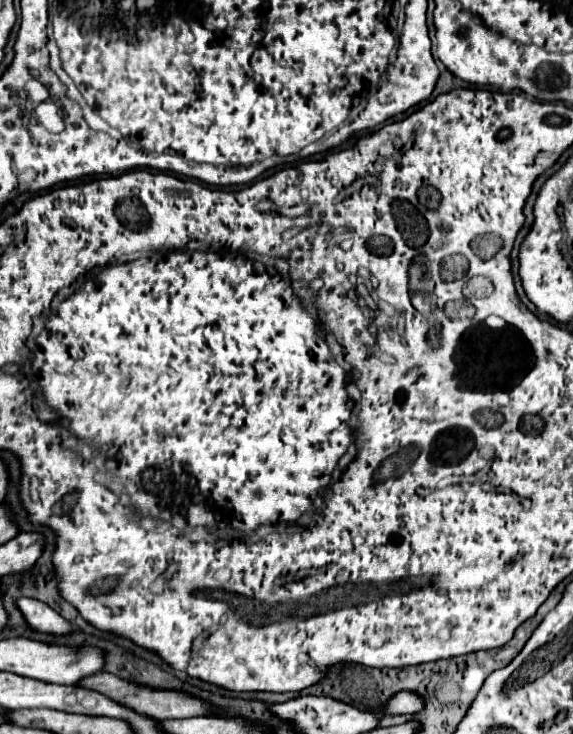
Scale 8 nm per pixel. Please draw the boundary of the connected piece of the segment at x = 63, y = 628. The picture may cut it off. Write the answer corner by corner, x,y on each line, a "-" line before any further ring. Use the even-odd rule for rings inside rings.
21,597
17,601
19,609
23,611
29,627
43,631
43,633
55,633
55,635
65,635
71,633
73,627
57,613
53,611
49,605
37,601
37,599
29,599
29,597

